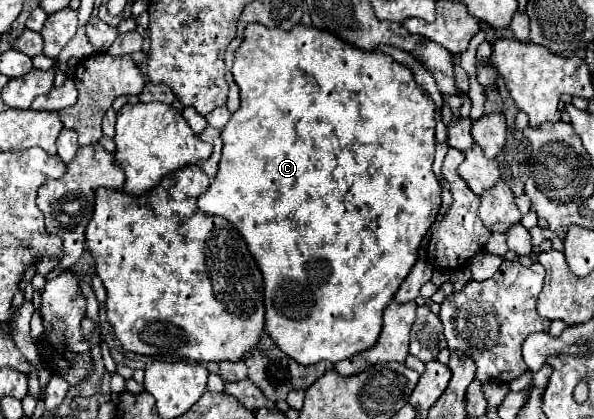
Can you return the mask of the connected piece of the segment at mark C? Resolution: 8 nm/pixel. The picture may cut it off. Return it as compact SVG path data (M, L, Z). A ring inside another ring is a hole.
M257 23L247 25L245 37L235 51L235 63L231 73L241 89L241 107L233 113L233 117L221 131L223 157L219 161L219 171L209 189L197 199L197 205L203 213L221 215L231 221L245 239L251 255L255 257L263 273L267 309L265 331L271 335L271 339L275 339L277 347L301 365L313 365L319 361L337 363L363 349L373 347L381 333L381 313L411 271L413 263L417 261L417 249L421 245L421 239L435 223L441 209L441 187L435 173L431 171L435 153L437 107L433 99L415 83L409 67L393 61L381 51L361 53L361 49L353 49L351 45L345 45L345 41L337 41L333 33L325 33L303 23L295 25L289 31L263 27Z

